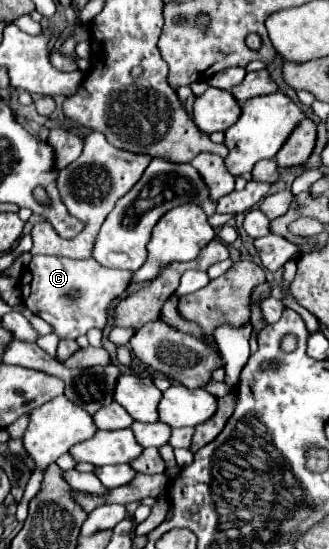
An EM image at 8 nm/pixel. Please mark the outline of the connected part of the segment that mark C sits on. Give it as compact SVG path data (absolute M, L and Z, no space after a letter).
M32 256L32 262L20 276L20 292L24 304L42 320L46 320L58 338L76 340L92 328L106 328L110 308L128 292L132 276L134 272L130 270L104 268L94 258L72 260L62 256Z

